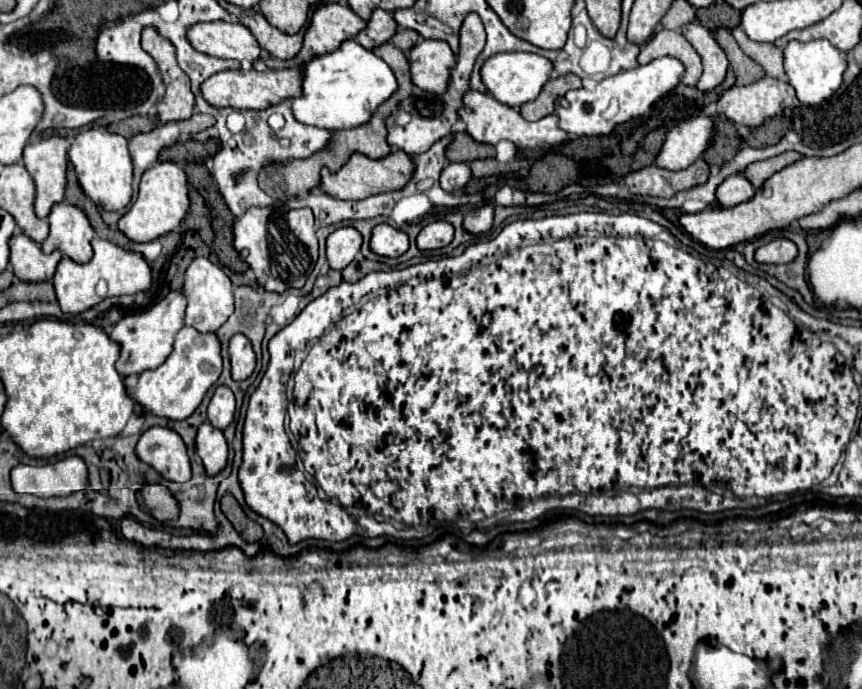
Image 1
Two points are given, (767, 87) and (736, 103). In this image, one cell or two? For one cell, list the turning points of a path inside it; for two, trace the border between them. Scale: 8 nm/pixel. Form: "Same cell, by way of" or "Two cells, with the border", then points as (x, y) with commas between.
Same cell, by way of (751, 93)

